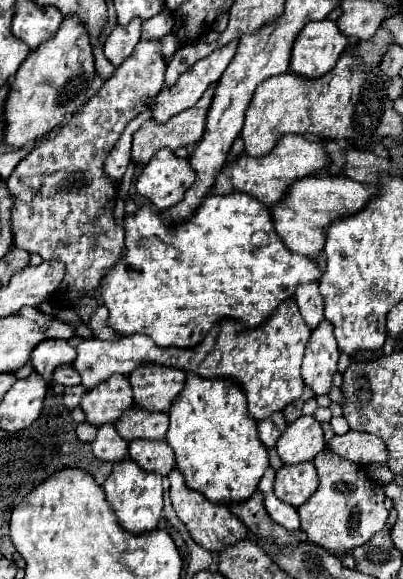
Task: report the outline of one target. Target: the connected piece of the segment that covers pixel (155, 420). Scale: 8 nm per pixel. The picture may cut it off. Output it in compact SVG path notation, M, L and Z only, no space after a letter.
M131 409L119 423L115 423L119 435L125 441L133 439L147 439L147 441L161 441L167 433L167 413L149 413L143 409Z

